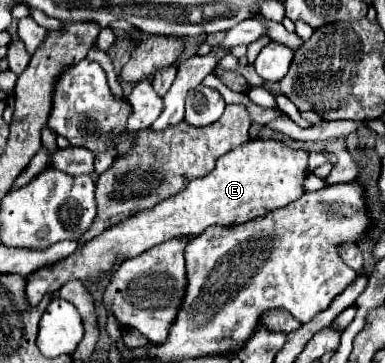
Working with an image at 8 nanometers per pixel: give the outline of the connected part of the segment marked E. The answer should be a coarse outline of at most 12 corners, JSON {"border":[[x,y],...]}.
{"border":[[250,140],[26,280],[26,300],[302,196],[308,152]]}

